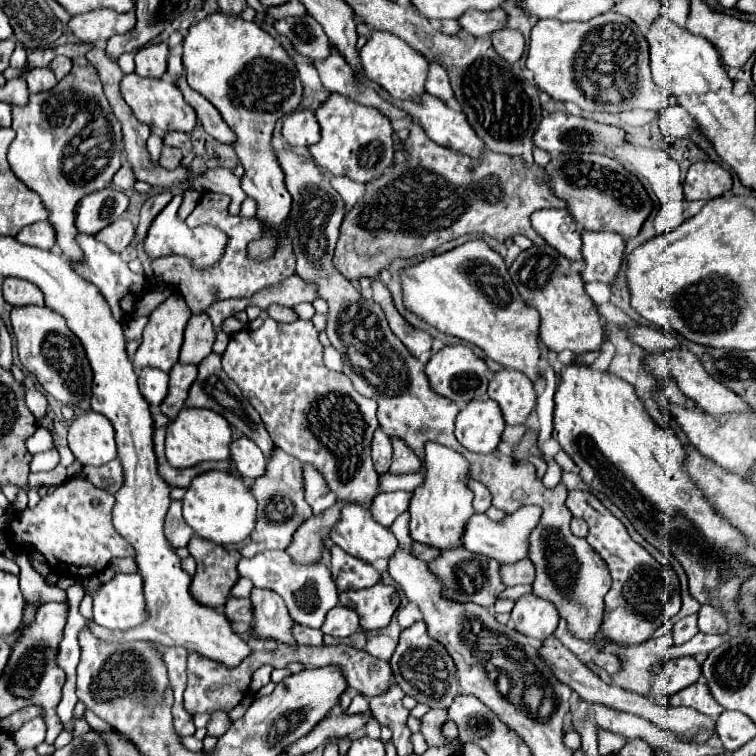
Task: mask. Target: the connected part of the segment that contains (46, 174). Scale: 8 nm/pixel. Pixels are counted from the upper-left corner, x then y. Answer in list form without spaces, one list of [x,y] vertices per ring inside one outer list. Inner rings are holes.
[[[84,57],[74,59],[72,71],[58,81],[58,85],[46,93],[30,95],[30,101],[26,107],[12,107],[12,129],[16,131],[16,139],[12,141],[8,149],[8,163],[14,171],[14,175],[30,189],[34,191],[42,205],[48,209],[48,221],[52,223],[56,231],[56,245],[60,247],[62,255],[70,263],[80,263],[82,251],[76,243],[78,229],[74,225],[74,209],[80,197],[106,187],[114,173],[122,165],[122,131],[120,121],[114,117],[112,107],[104,95],[102,81],[98,77],[98,71],[92,63],[88,63]]]

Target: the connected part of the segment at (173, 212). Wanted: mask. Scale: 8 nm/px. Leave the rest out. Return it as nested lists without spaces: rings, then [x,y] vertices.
[[[174,195],[172,201],[158,213],[158,217],[152,221],[146,239],[144,239],[144,251],[150,259],[156,257],[164,257],[164,255],[184,255],[184,257],[197,257],[197,268],[209,268],[216,265],[222,255],[224,255],[224,247],[228,243],[228,235],[212,225],[200,225],[190,229],[184,221],[178,219],[178,207],[182,203],[182,195]]]

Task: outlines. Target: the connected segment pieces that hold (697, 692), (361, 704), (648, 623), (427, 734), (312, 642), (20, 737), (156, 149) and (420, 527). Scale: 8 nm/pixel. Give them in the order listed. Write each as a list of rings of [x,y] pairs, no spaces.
[[[700,677],[696,683],[684,687],[682,691],[674,693],[670,697],[670,705],[674,707],[690,707],[690,709],[696,709],[712,719],[718,719],[718,715],[724,711],[722,705],[718,705],[712,697],[712,693],[708,691],[708,685],[706,685],[706,679]]]
[[[356,695],[350,707],[346,709],[346,713],[366,713],[366,711],[368,711],[368,699],[364,695]]]
[[[570,491],[566,505],[574,517],[582,517],[588,523],[586,541],[604,557],[612,575],[602,635],[614,643],[640,643],[650,639],[658,627],[680,611],[680,583],[676,573],[660,565],[644,547],[634,543],[620,519],[616,519],[590,491]]]
[[[432,709],[432,711],[428,711],[428,713],[420,719],[420,723],[422,723],[420,733],[424,735],[428,747],[442,747],[442,745],[460,747],[460,745],[462,745],[458,739],[446,739],[446,737],[440,733],[440,727],[444,725],[446,719],[448,719],[448,715],[446,715],[444,709]]]
[[[296,625],[296,641],[300,645],[308,647],[320,647],[322,645],[322,631],[320,629],[310,629],[310,627],[300,627]]]
[[[41,717],[26,722],[18,731],[12,734],[16,744],[22,749],[35,748],[45,738],[46,726]]]
[[[152,133],[150,139],[148,139],[148,143],[146,143],[146,149],[148,149],[150,159],[152,159],[154,163],[156,163],[158,157],[160,157],[160,147],[162,147],[162,137],[156,135],[156,133]]]
[[[436,443],[426,445],[426,457],[424,457],[424,475],[426,481],[422,487],[414,491],[412,503],[410,503],[410,537],[412,541],[424,543],[428,547],[434,547],[438,551],[456,549],[462,547],[462,535],[468,519],[474,515],[472,507],[472,491],[464,485],[468,473],[468,461]]]

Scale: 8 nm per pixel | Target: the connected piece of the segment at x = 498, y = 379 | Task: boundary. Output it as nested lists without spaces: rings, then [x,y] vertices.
[[[514,369],[494,373],[488,385],[488,397],[500,405],[508,425],[524,425],[526,417],[536,407],[536,391],[532,381]]]

